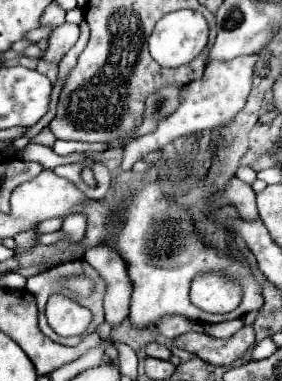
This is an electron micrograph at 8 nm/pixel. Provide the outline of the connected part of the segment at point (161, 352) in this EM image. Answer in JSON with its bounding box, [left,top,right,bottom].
[147,343,173,359]

